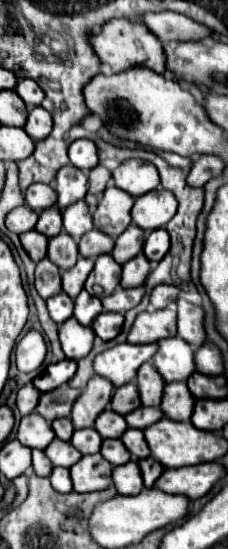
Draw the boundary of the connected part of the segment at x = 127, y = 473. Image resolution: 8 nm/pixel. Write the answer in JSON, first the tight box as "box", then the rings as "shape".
{"box":[113,461,143,495],"shape":[[[129,461],[127,465],[113,467],[113,485],[119,495],[137,495],[143,489],[143,479],[137,461]]]}

